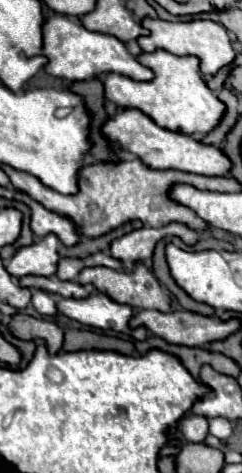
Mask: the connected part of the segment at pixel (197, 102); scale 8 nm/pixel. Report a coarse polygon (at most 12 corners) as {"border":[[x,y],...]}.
{"border":[[141,53],[151,81],[109,73],[105,99],[155,125],[203,137],[225,105],[199,59]]}

